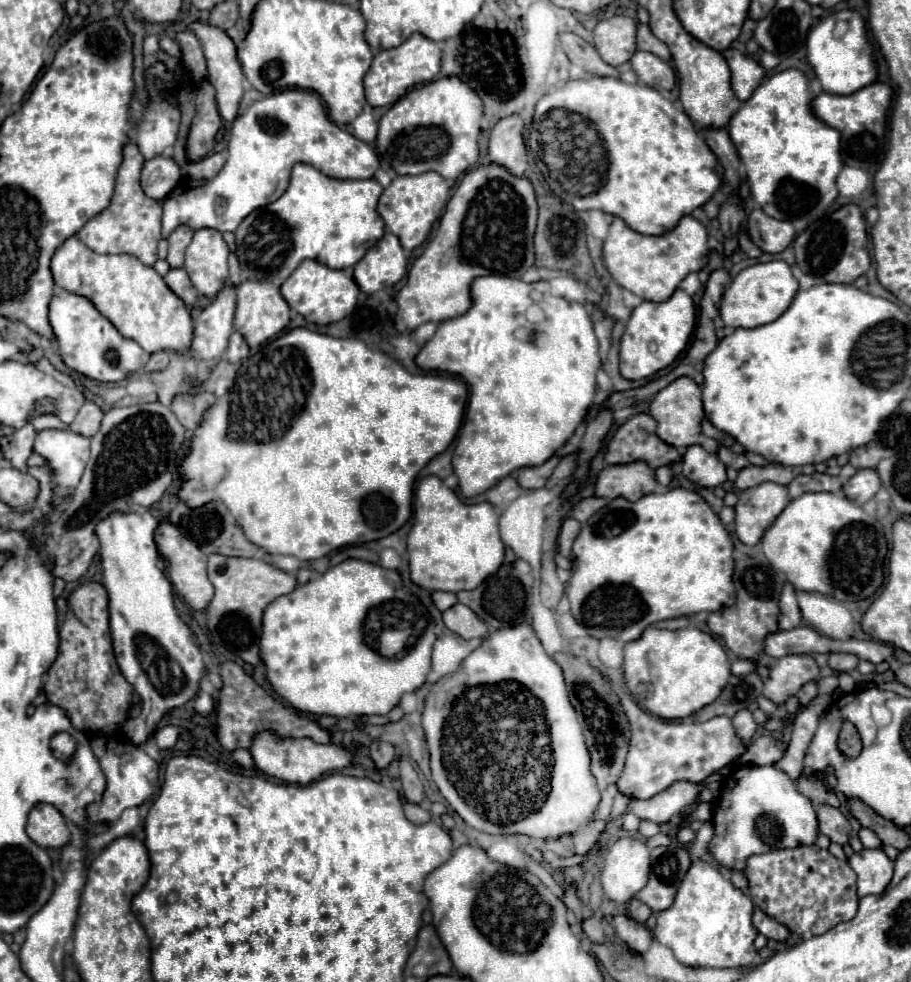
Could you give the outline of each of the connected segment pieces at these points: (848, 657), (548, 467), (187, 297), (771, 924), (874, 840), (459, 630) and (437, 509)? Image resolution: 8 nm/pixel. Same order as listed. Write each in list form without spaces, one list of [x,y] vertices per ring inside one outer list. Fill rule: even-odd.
[[[829,654],[829,666],[835,672],[851,672],[857,668],[859,658],[855,654]]]
[[[553,456],[553,458],[549,458],[549,460],[547,460],[545,464],[541,464],[541,466],[521,468],[521,470],[517,472],[517,482],[519,482],[519,486],[521,486],[521,488],[527,488],[527,490],[543,488],[545,482],[547,482],[547,478],[551,476],[553,468],[557,466],[557,462],[559,462],[559,458]]]
[[[183,268],[169,270],[169,274],[165,276],[165,282],[171,288],[171,292],[177,294],[183,300],[183,304],[187,308],[199,306],[199,294],[197,294],[195,286],[191,284],[191,280],[189,280],[189,276],[187,276],[187,272]]]
[[[755,908],[755,912],[753,912],[753,926],[763,936],[773,938],[773,940],[779,940],[779,942],[787,940],[787,936],[789,936],[789,930],[783,924],[775,922],[773,918],[767,918],[767,914],[763,914],[763,910],[759,910],[759,908]]]
[[[861,828],[858,836],[866,849],[874,849],[874,848],[881,848],[881,841],[877,837],[877,835],[868,828]]]
[[[459,602],[443,612],[443,622],[451,632],[459,634],[465,640],[483,638],[489,632],[487,624],[471,608],[467,608]]]
[[[425,476],[415,492],[415,520],[407,536],[411,580],[427,590],[475,590],[483,578],[499,570],[505,546],[499,538],[499,516],[489,502],[463,504],[437,476]]]

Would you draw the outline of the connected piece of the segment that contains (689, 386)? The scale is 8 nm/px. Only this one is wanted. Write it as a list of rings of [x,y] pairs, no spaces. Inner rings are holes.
[[[687,376],[677,378],[667,388],[657,392],[653,402],[651,402],[651,406],[649,406],[649,414],[657,420],[657,424],[659,424],[657,434],[659,434],[659,438],[663,442],[667,442],[667,444],[671,444],[675,448],[687,448],[687,446],[699,444],[711,454],[717,452],[719,444],[713,438],[707,438],[701,432],[701,420],[705,416],[703,404],[701,404],[701,388],[691,378],[687,378]]]

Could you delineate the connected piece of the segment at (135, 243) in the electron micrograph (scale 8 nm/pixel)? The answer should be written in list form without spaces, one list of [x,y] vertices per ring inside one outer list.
[[[133,142],[123,148],[123,164],[117,172],[115,194],[99,216],[89,220],[75,236],[97,254],[133,254],[143,264],[153,266],[157,262],[157,244],[161,240],[161,202],[147,198],[139,186],[139,174],[145,158]]]

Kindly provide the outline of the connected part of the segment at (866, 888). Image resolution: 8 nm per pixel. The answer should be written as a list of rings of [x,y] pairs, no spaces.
[[[863,850],[849,858],[849,866],[857,874],[859,898],[881,894],[893,878],[893,862],[883,850]]]

